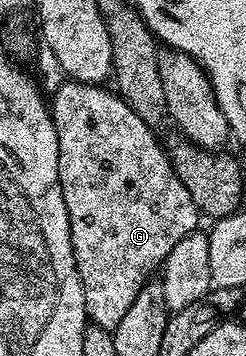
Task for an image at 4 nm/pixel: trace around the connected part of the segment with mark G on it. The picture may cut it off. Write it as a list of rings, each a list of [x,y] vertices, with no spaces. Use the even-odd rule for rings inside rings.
[[[65,81],[65,84],[54,93],[53,99],[51,95],[51,114],[59,141],[59,181],[61,182],[63,201],[67,205],[73,256],[77,262],[77,272],[81,275],[81,284],[85,287],[85,314],[92,326],[94,323],[95,326],[102,327],[106,333],[109,333],[117,328],[119,321],[123,321],[123,317],[129,312],[133,302],[137,300],[138,295],[142,294],[141,282],[144,281],[145,274],[153,270],[156,272],[164,264],[175,244],[183,236],[190,235],[193,231],[198,230],[199,212],[197,206],[191,201],[191,193],[187,193],[183,181],[176,176],[166,148],[164,146],[161,148],[160,141],[153,136],[154,128],[145,123],[143,117],[139,117],[139,113],[132,111],[120,95],[114,93],[110,88],[109,92],[107,88],[108,86],[95,83]]]

